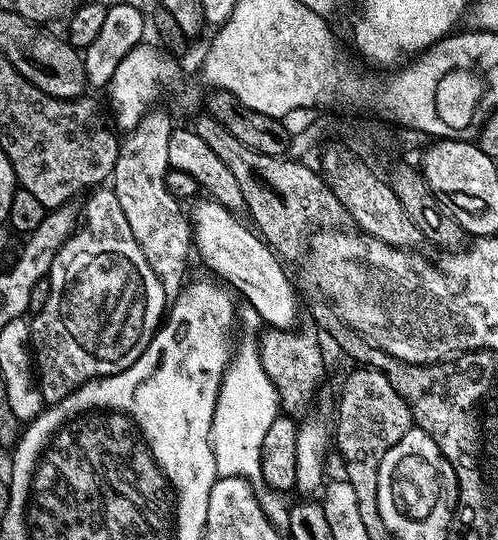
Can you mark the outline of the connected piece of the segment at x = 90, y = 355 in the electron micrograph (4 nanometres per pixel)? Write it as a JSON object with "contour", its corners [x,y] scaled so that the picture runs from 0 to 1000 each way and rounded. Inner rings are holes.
{"contour":[[[203,346],[179,363],[185,365],[169,378],[169,417],[163,422],[159,417],[108,469],[92,513],[96,550],[80,580],[60,593],[60,652],[68,661],[80,739],[90,750],[116,746],[177,704],[227,696],[269,678],[333,583],[325,522],[317,507],[301,500],[301,485],[293,485],[293,470],[285,470],[285,456],[277,456],[223,346]]]}

